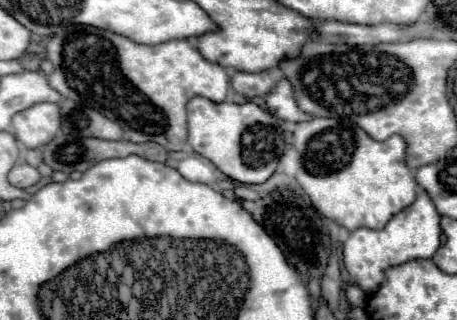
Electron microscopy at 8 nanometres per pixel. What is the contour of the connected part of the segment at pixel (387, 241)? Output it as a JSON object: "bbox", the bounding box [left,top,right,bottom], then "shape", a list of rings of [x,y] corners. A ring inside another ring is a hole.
{"bbox":[343,190,441,294],"shape":[[[419,190],[415,202],[405,210],[401,210],[399,214],[395,214],[383,230],[371,230],[371,228],[353,230],[343,244],[343,262],[347,272],[351,274],[351,280],[359,284],[365,294],[369,294],[381,286],[385,268],[399,266],[403,262],[417,258],[431,258],[441,246],[439,218],[441,216],[435,210],[435,204],[431,202],[429,194],[425,190]]]}

